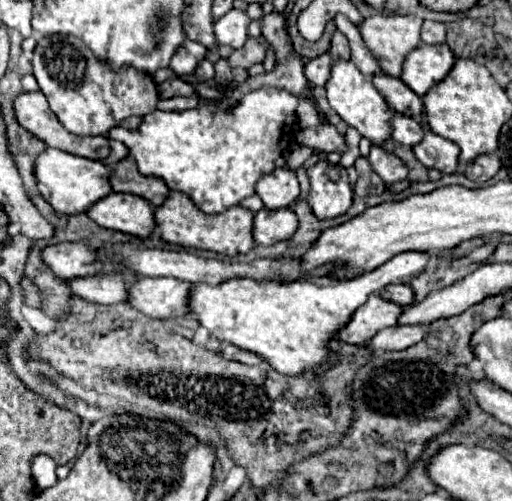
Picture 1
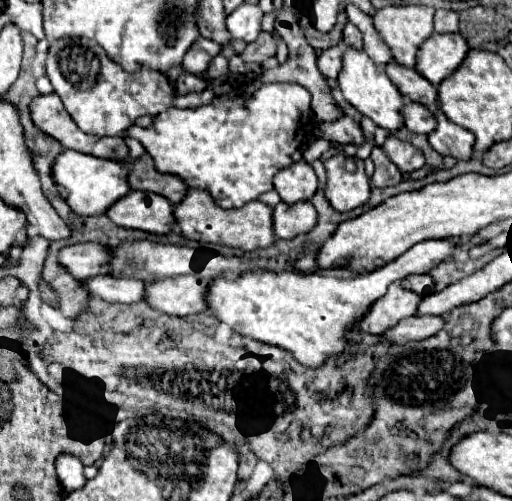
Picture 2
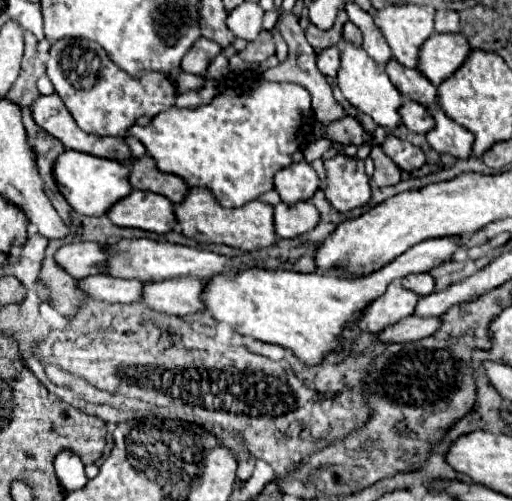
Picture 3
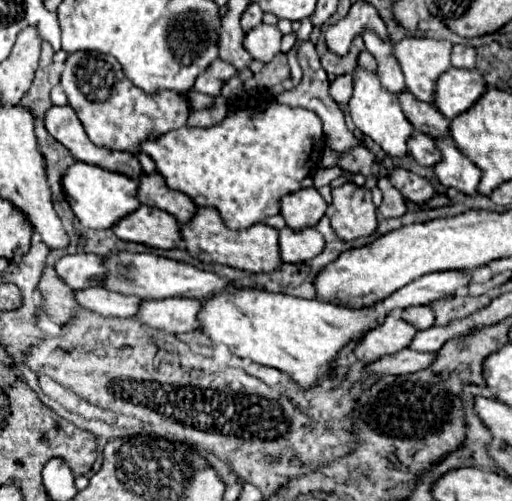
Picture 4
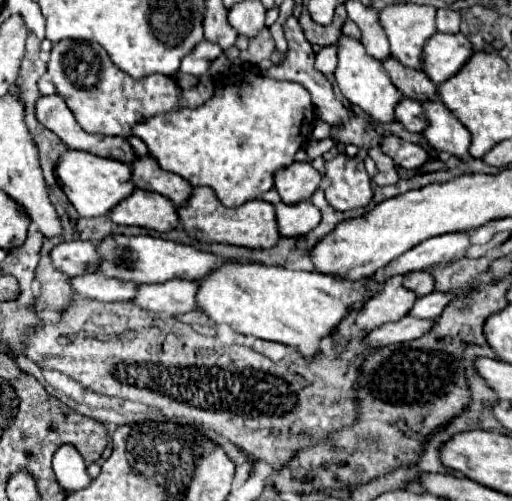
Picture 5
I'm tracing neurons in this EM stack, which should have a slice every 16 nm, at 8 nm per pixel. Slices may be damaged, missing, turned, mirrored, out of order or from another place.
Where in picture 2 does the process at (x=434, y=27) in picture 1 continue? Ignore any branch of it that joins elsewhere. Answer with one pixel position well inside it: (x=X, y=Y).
(x=445, y=21)

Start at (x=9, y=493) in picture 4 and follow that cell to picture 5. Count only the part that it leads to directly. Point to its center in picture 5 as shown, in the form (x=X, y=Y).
(x=22, y=489)

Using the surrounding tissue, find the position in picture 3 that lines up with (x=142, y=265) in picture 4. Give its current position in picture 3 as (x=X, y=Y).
(x=140, y=249)

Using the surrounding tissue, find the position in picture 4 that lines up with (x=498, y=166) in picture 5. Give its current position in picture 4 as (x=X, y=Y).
(x=505, y=205)

